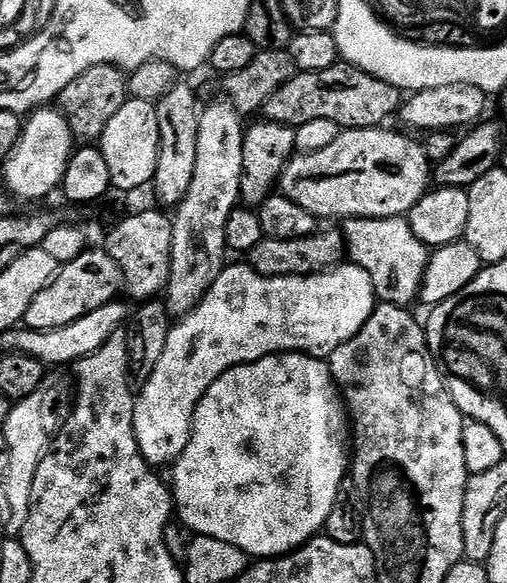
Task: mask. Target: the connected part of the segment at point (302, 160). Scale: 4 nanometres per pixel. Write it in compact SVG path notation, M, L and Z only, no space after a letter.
M383 127L343 129L333 145L292 155L279 179L278 190L289 197L289 201L297 201L301 209L309 209L319 221L410 216L413 205L417 205L432 186L433 164L428 161L418 138L402 130L387 130Z

